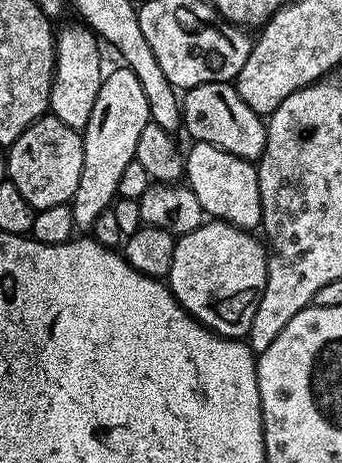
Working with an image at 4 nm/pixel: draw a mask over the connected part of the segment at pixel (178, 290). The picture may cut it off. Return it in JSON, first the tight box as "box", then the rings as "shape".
{"box":[168,219,268,338],"shape":[[[210,219],[196,231],[181,234],[174,242],[168,278],[174,298],[201,325],[220,337],[245,338],[256,316],[256,307],[260,307],[266,286],[268,249],[254,236],[253,232],[237,229],[226,221]]]}

